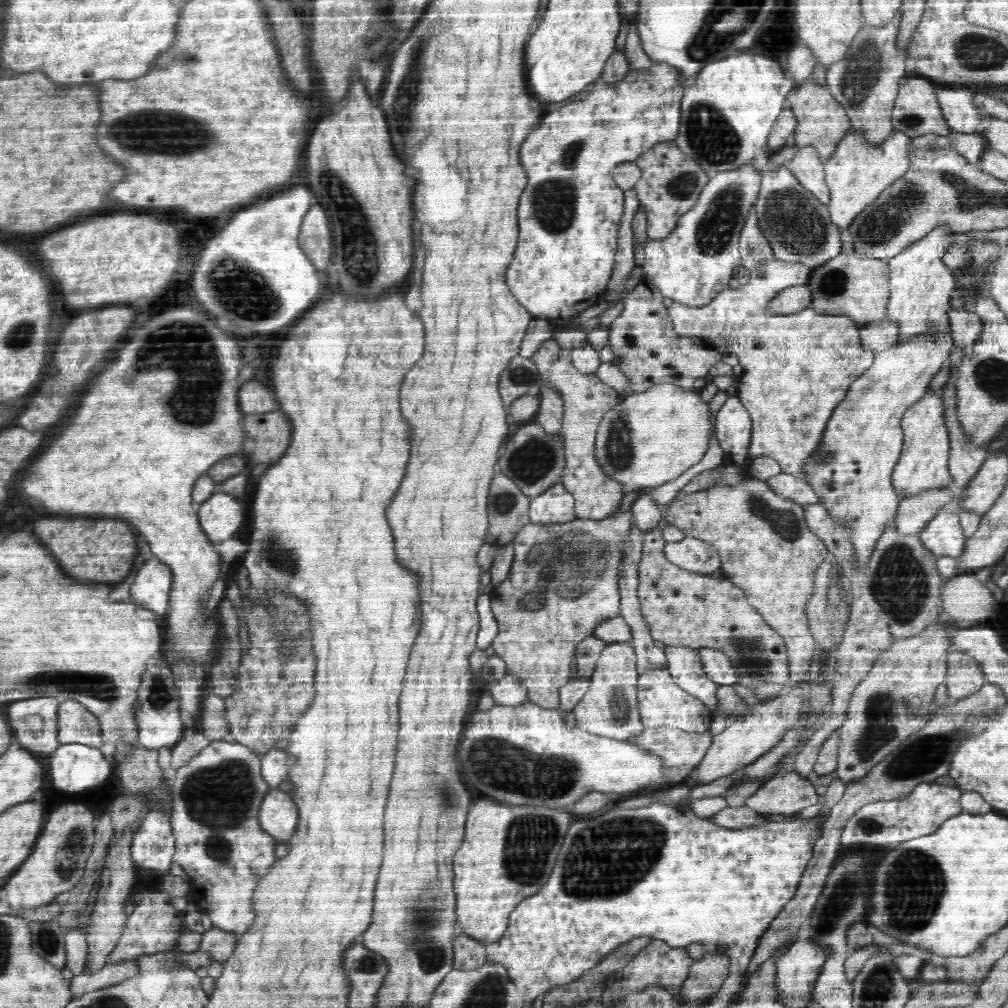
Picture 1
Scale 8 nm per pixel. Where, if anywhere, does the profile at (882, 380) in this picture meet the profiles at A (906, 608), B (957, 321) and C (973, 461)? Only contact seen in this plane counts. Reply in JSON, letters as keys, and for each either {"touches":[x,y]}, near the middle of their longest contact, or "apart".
{"A":{"touches":[851,534]},"B":{"touches":[952,337]},"C":{"touches":[949,356]}}

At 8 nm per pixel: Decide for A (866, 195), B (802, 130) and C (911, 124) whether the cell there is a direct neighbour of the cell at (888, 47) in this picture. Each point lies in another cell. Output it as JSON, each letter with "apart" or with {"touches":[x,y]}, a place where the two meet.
{"A":{"touches":[866,141]},"B":{"touches":[841,104]},"C":{"touches":[893,104]}}

